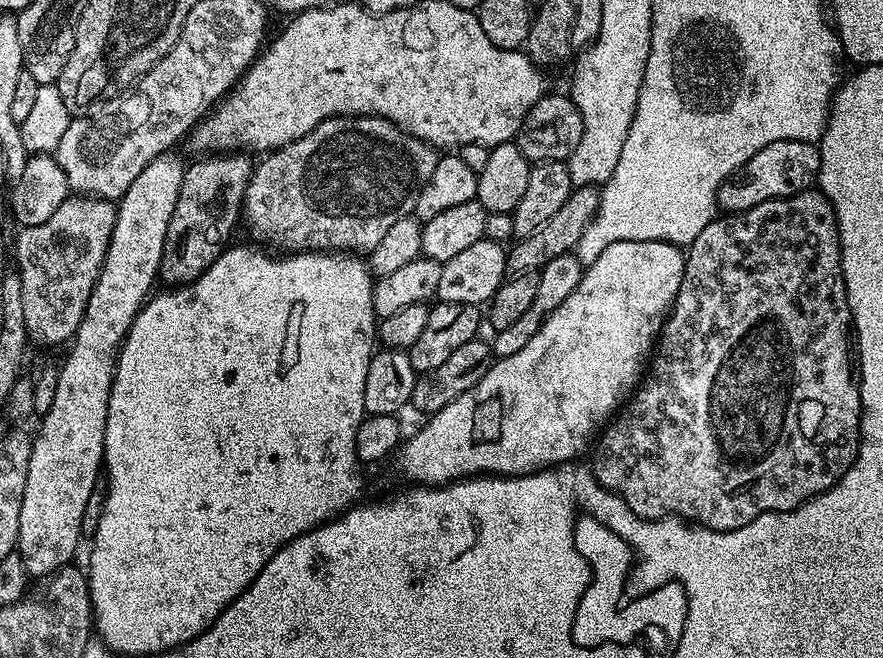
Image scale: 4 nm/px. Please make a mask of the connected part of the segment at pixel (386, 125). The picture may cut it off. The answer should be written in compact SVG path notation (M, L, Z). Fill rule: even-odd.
M335 116L326 122L322 122L318 126L314 126L314 130L310 130L310 134L306 134L302 138L298 138L294 142L290 142L284 148L278 148L275 152L267 153L263 157L261 164L257 163L252 169L252 177L248 180L246 186L246 194L244 195L244 203L242 205L242 220L248 223L248 228L260 240L265 240L268 244L273 244L276 249L283 250L288 254L297 252L346 252L349 254L368 254L374 246L378 246L378 242L382 242L382 238L386 236L390 230L390 226L394 226L394 222L398 222L404 216L409 215L410 205L415 201L417 192L430 178L430 174L434 174L434 166L438 159L437 149L431 144L424 144L418 138L408 136L401 128L394 126L388 120L383 120L380 116Z

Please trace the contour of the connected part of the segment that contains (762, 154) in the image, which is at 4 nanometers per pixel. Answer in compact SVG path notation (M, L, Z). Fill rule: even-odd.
M783 140L762 146L754 158L720 187L718 204L725 213L745 212L767 200L780 196L793 196L811 189L820 171L820 151L815 143L807 140Z

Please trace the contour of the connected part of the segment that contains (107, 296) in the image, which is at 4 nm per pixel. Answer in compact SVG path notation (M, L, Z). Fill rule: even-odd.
M165 154L156 156L146 166L146 170L142 170L142 174L138 174L138 178L134 178L134 182L130 182L130 190L126 190L126 194L118 201L116 209L116 221L113 226L113 236L110 238L109 248L106 250L105 262L101 266L101 272L97 276L96 285L93 292L90 294L89 301L86 302L86 310L82 322L78 326L75 336L70 341L72 349L68 352L68 357L65 358L64 364L59 365L58 384L54 395L54 402L50 405L48 413L42 416L39 421L40 429L37 430L36 436L31 437L32 449L30 450L30 466L26 470L26 490L22 490L22 514L18 514L18 538L16 539L15 551L19 552L22 562L26 562L26 570L29 577L47 578L56 572L58 569L71 565L73 563L72 555L76 552L76 547L80 544L80 527L84 524L84 511L88 508L88 503L92 500L92 491L96 488L96 479L101 479L102 465L104 462L104 435L106 434L106 418L108 417L108 399L112 393L112 378L116 375L116 361L120 355L121 347L124 343L124 338L127 336L133 318L138 315L141 308L144 307L149 299L150 293L153 291L152 283L157 283L160 273L160 262L164 257L164 243L166 242L166 234L168 233L168 223L174 212L174 206L178 200L178 190L182 190L182 178L184 177L185 161L180 161L178 157L172 156L176 154Z

